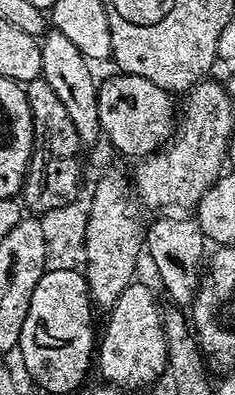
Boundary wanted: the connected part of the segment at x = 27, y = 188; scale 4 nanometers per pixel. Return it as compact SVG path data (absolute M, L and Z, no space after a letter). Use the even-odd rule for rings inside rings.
M41 78L29 81L25 85L28 98L28 110L32 110L32 126L34 127L33 166L26 172L26 181L20 193L23 205L34 214L43 214L57 207L69 209L78 196L78 187L82 184L82 152L84 145L80 142L80 134L76 134L76 126L72 126L72 118L64 111L60 98L56 98L56 90L48 86Z

